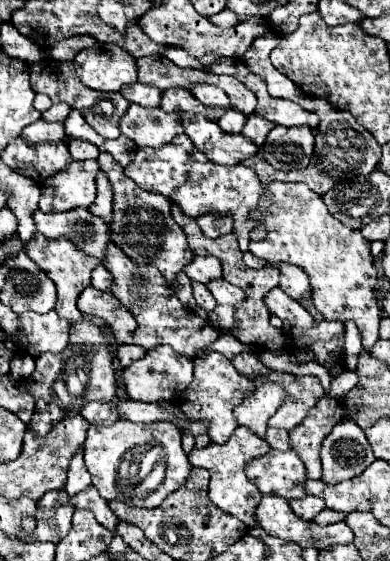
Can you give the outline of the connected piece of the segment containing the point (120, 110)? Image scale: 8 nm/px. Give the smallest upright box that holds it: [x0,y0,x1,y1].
[30,58,130,138]

